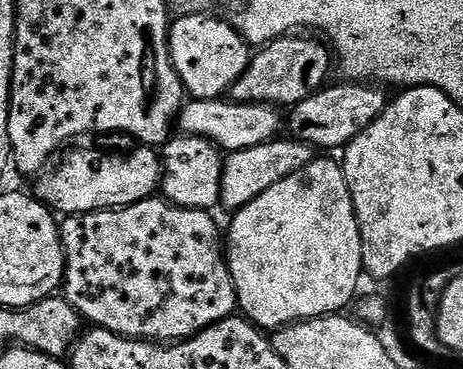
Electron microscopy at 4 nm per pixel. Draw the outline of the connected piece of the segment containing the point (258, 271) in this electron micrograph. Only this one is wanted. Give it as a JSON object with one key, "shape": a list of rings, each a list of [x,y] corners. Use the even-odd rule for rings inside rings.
{"shape":[[[316,157],[304,169],[284,177],[284,181],[276,181],[272,189],[260,193],[256,201],[244,205],[239,211],[233,212],[230,223],[230,235],[228,231],[228,262],[234,288],[238,294],[237,310],[245,318],[249,319],[259,329],[277,329],[291,323],[300,323],[303,319],[319,319],[325,315],[336,315],[345,312],[346,306],[354,299],[358,291],[358,278],[363,278],[364,268],[362,265],[362,242],[360,241],[360,229],[354,212],[352,193],[348,189],[348,181],[342,172],[342,164],[334,157]]]}

